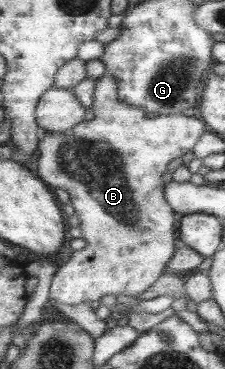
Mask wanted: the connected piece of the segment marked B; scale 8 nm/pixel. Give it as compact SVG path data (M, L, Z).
M102 74L94 83L94 94L96 102L92 110L96 113L93 119L79 121L76 125L68 128L65 132L54 133L41 131L39 140L37 141L38 157L36 157L36 177L40 178L50 189L63 189L68 193L70 205L74 209L74 215L80 222L79 228L82 233L82 239L86 242L86 246L80 250L74 250L70 258L61 266L58 266L52 276L49 286L49 300L62 305L78 305L80 303L92 302L100 300L100 297L118 295L126 295L127 297L138 297L144 294L146 289L150 288L154 282L160 277L166 262L174 251L174 212L167 204L163 194L162 175L166 171L166 165L170 160L176 159L184 153L191 151L194 142L202 135L206 129L204 122L197 116L186 116L172 112L170 115L158 115L146 118L143 109L131 106L118 100L116 97L116 83L114 77Z

